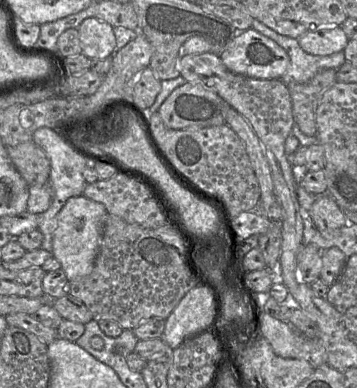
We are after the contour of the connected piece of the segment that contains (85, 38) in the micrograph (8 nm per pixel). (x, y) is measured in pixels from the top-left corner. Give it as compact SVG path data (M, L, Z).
M96 17L86 18L78 27L79 39L84 56L90 60L111 58L116 49L113 27Z

